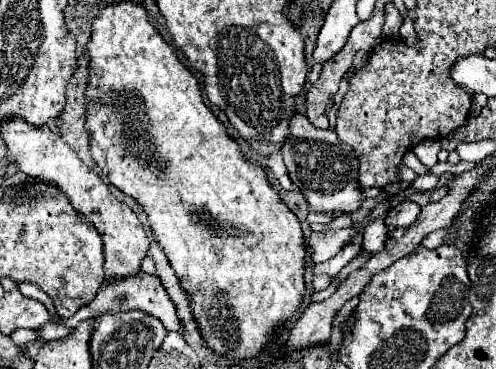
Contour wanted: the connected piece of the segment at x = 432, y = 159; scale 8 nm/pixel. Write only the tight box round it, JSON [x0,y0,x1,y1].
[413,140,441,168]

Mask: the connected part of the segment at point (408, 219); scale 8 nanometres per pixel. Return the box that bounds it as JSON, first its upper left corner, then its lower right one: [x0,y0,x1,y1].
[387,200,421,232]

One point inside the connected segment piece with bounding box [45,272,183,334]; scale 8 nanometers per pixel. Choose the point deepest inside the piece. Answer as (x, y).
(143, 291)

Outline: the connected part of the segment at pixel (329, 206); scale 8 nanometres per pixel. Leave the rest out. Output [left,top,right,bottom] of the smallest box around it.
[281,112,361,212]

